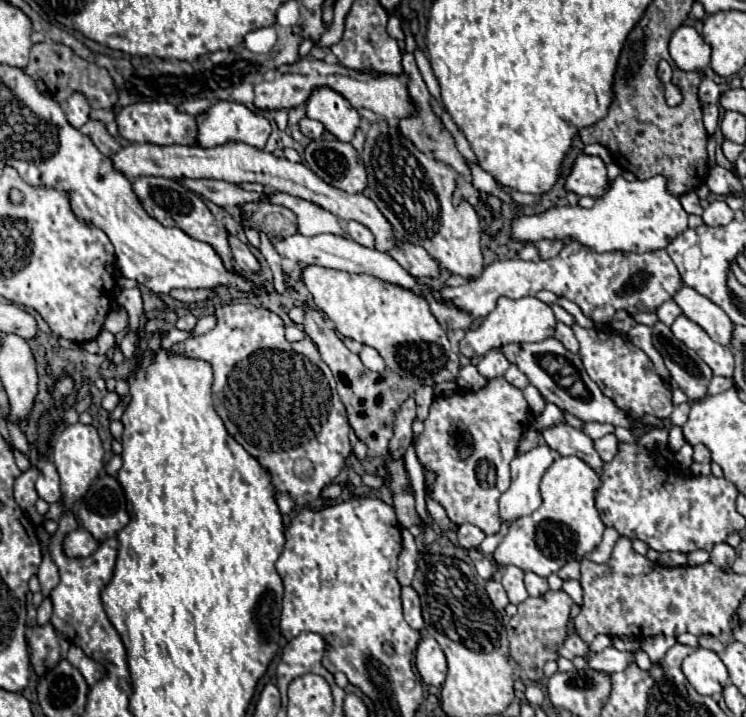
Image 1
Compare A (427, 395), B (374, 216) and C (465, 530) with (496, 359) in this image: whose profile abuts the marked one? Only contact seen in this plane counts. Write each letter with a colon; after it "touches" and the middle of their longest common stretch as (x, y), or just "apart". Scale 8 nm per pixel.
A: apart
B: apart
C: apart

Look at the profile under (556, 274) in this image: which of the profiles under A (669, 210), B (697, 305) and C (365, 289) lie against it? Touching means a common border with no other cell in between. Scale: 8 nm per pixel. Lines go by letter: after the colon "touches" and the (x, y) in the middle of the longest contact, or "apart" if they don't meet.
A: touches (614, 250)
B: touches (676, 302)
C: touches (435, 316)

